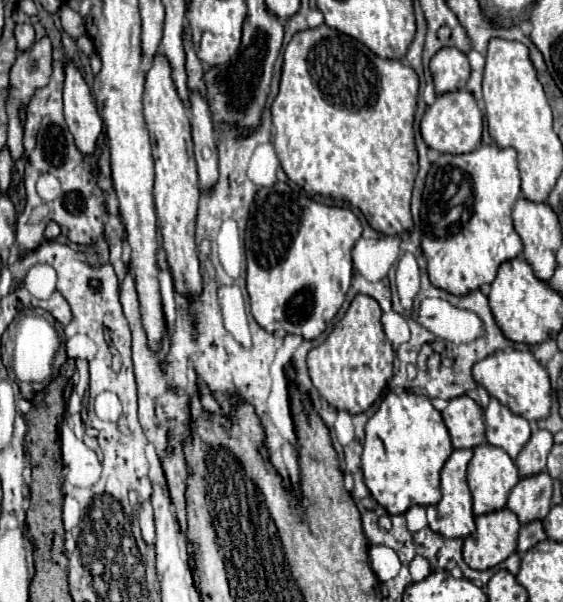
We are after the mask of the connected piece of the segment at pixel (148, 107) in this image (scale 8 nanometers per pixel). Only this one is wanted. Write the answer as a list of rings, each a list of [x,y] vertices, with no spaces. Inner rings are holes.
[[[158,53],[152,61],[150,71],[146,73],[144,87],[144,117],[150,131],[152,141],[152,157],[156,165],[156,181],[154,181],[154,203],[156,215],[162,225],[162,247],[168,255],[168,265],[174,277],[174,287],[184,295],[198,295],[202,291],[202,275],[196,255],[196,211],[198,211],[198,173],[196,161],[192,153],[192,137],[190,137],[190,121],[188,109],[182,99],[178,99],[178,91],[172,79],[172,67],[166,55]]]

